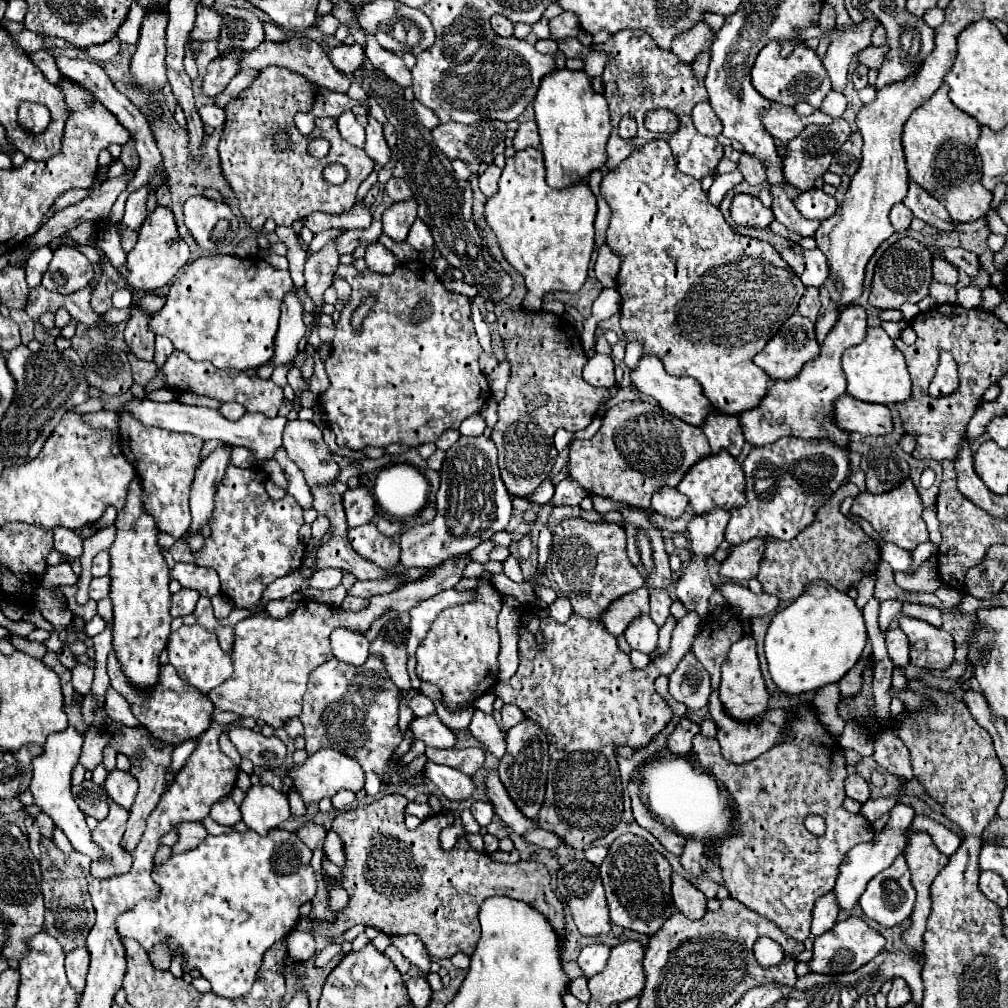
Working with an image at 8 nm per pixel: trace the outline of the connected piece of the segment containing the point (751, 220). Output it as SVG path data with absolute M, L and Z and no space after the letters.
M736 194L730 206L730 214L736 224L750 228L766 228L774 220L772 210L750 194Z

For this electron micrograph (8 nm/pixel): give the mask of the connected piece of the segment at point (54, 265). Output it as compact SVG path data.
M58 246L54 250L48 272L42 278L42 286L52 292L72 294L84 288L94 278L92 262L72 246Z

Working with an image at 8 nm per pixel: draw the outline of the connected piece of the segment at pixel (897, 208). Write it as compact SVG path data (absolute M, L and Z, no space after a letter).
M902 202L892 206L890 222L892 222L894 230L908 230L910 228L910 220L912 220L912 212Z

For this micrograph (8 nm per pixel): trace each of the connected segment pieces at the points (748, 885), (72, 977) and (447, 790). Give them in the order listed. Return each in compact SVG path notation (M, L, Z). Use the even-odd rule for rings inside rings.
M798 704L796 714L788 718L784 740L778 742L772 750L764 752L760 758L746 764L732 764L724 760L720 754L720 744L716 738L706 738L702 734L694 736L692 752L698 762L728 788L736 802L738 814L738 830L732 838L718 844L720 868L724 876L724 884L730 890L730 896L742 902L748 910L772 920L784 934L790 938L804 942L810 934L810 920L814 902L832 890L836 884L836 872L840 870L840 862L844 862L844 854L860 842L870 842L874 838L874 830L866 818L860 814L850 814L842 802L846 798L844 780L846 780L846 760L842 746L834 740L834 736L822 726L812 704ZM810 814L820 814L826 820L826 832L816 836L806 830L804 820Z
M76 948L70 954L66 954L66 976L72 984L72 988L78 992L78 996L84 992L88 962L90 962L88 948Z
M426 762L426 774L442 790L442 794L452 802L464 802L476 790L476 782L472 780L472 776L460 770L454 770L450 766Z

